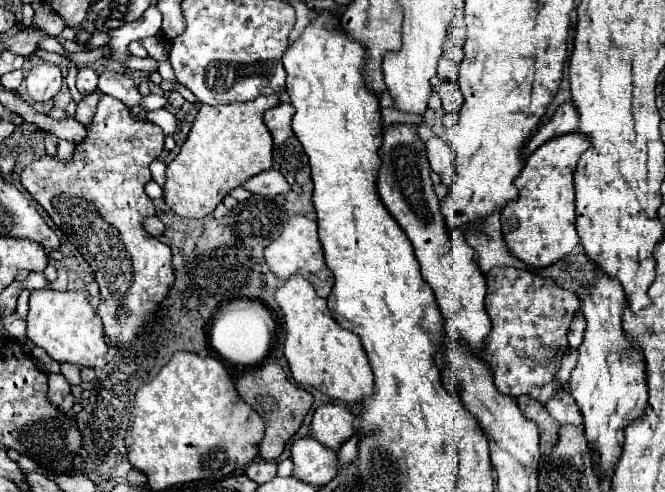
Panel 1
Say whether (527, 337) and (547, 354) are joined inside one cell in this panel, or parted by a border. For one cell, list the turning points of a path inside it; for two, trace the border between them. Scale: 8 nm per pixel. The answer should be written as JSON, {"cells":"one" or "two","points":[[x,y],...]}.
{"cells":"one","points":[[532,352]]}

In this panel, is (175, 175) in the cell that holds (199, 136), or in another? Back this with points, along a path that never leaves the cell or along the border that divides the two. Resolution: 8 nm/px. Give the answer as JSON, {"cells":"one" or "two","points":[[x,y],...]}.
{"cells":"one","points":[[198,164]]}

